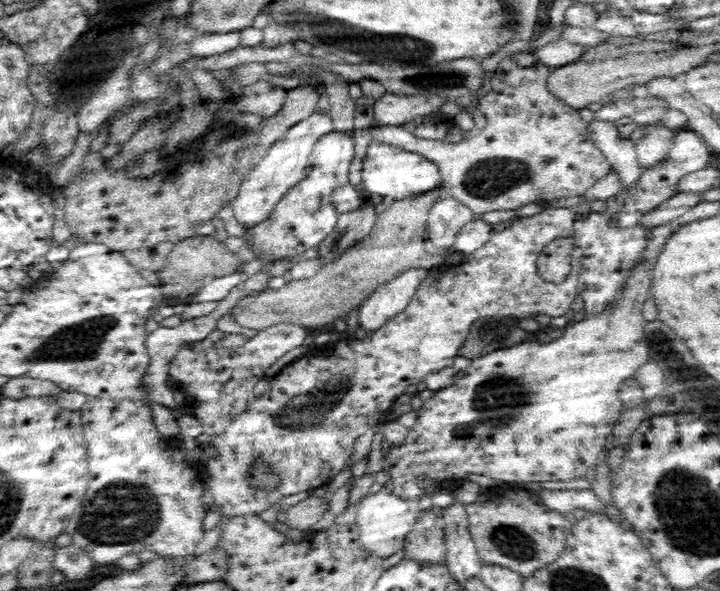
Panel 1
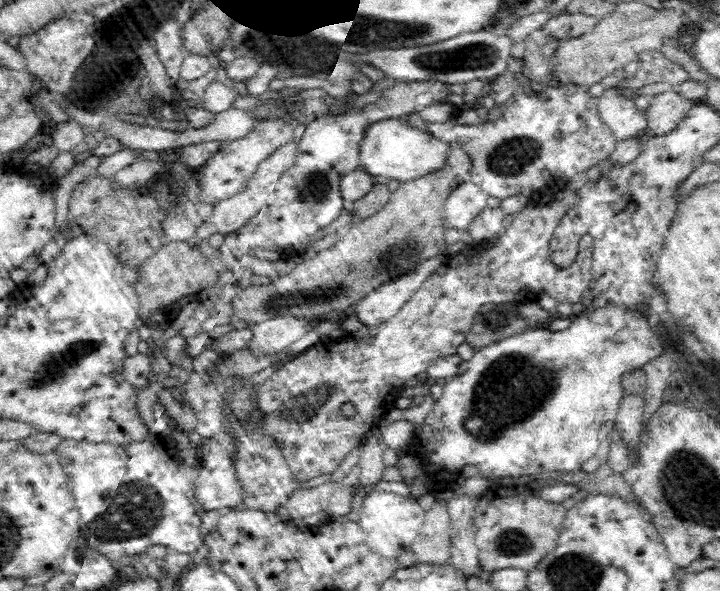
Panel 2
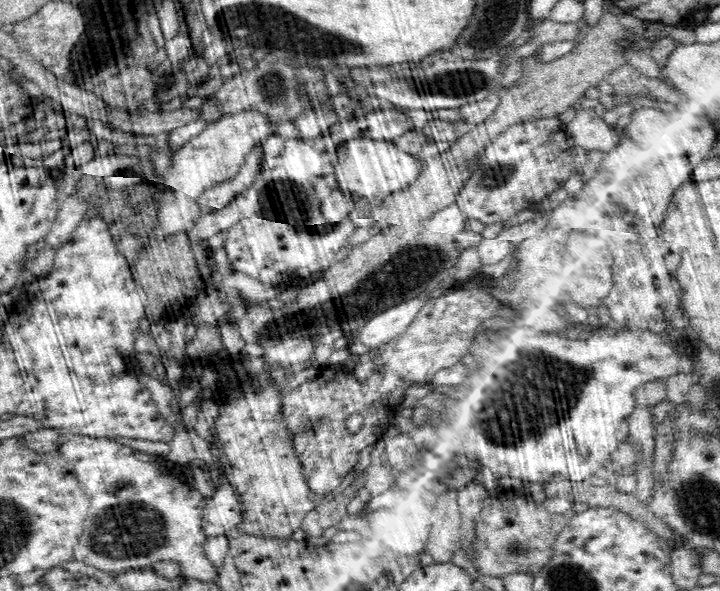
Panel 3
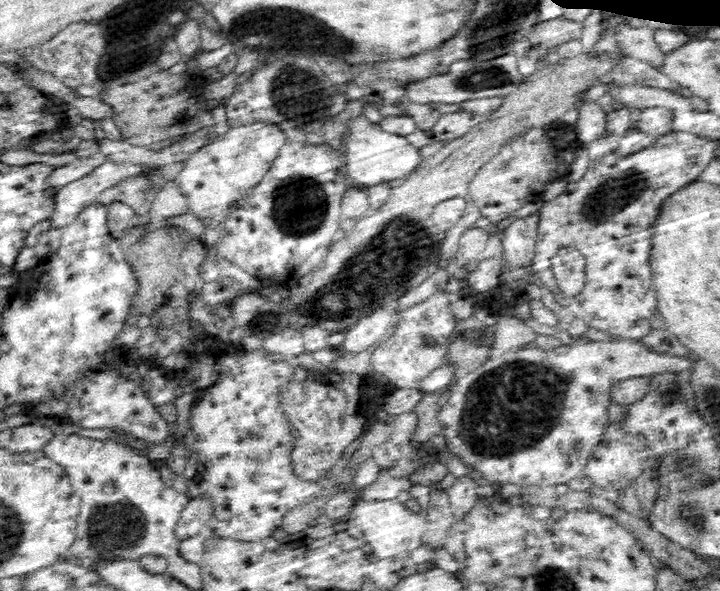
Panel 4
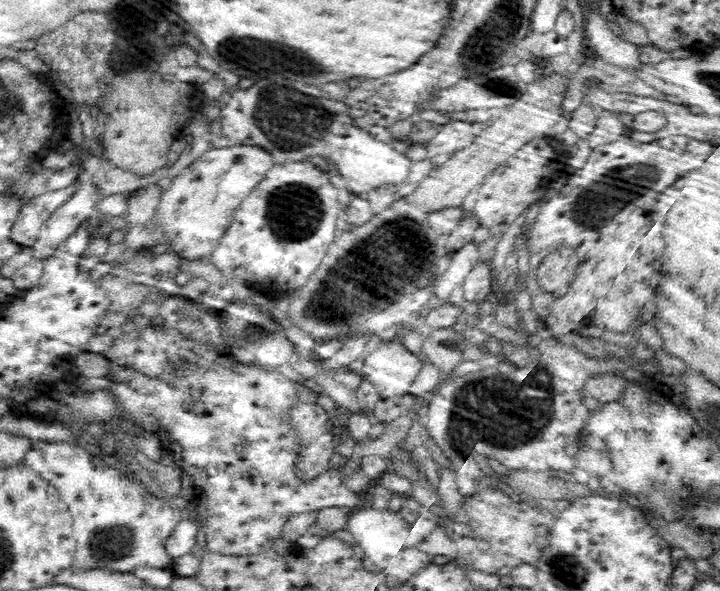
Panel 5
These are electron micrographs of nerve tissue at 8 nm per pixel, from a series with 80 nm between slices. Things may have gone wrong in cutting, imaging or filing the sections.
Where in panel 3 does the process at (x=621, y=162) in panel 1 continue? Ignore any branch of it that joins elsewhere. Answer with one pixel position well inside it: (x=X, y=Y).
(x=587, y=130)

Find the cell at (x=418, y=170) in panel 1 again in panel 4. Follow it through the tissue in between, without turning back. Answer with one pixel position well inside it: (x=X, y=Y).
(x=373, y=156)

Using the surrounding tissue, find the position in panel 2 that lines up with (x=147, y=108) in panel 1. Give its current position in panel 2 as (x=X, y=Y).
(x=140, y=123)

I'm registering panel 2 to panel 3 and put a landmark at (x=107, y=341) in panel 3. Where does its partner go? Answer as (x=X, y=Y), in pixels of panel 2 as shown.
(x=95, y=345)

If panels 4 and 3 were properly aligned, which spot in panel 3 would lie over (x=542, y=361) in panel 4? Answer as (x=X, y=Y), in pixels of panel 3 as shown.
(x=565, y=352)

